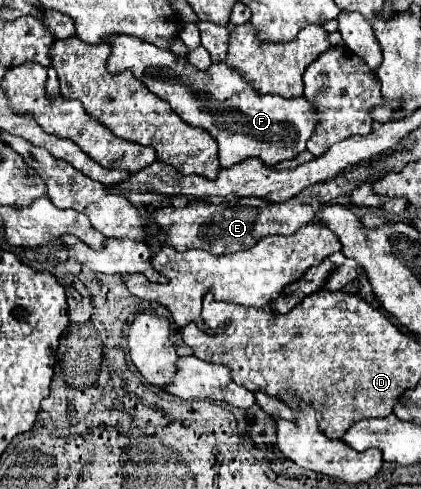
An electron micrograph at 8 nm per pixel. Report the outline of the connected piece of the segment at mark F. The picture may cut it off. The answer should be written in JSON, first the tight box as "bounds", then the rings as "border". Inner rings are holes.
{"bounds":[107,35,319,167],"border":[[[119,35],[107,43],[111,45],[111,57],[107,63],[109,71],[119,73],[131,69],[133,75],[145,83],[149,91],[165,99],[183,121],[215,135],[221,167],[233,167],[249,157],[261,159],[267,167],[295,159],[305,151],[307,139],[311,139],[319,123],[319,111],[305,95],[293,99],[259,95],[255,87],[225,61],[213,63],[207,71],[201,71],[191,65],[187,57],[137,41],[135,37]]]}

